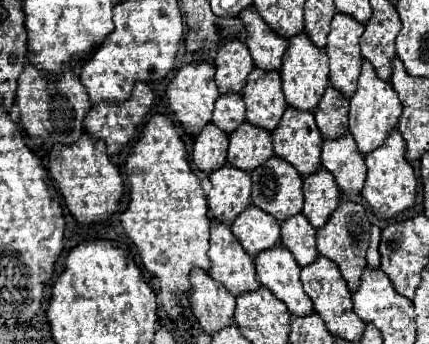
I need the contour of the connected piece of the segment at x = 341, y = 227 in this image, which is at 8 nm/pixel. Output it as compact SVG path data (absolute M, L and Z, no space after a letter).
M340 201L338 207L334 209L334 213L330 215L330 219L326 221L326 225L316 229L318 253L322 253L324 257L332 259L338 265L342 277L348 281L350 291L354 291L358 287L362 269L366 267L368 239L370 239L370 221L368 221L366 209L364 209L364 205L354 203L354 201Z

